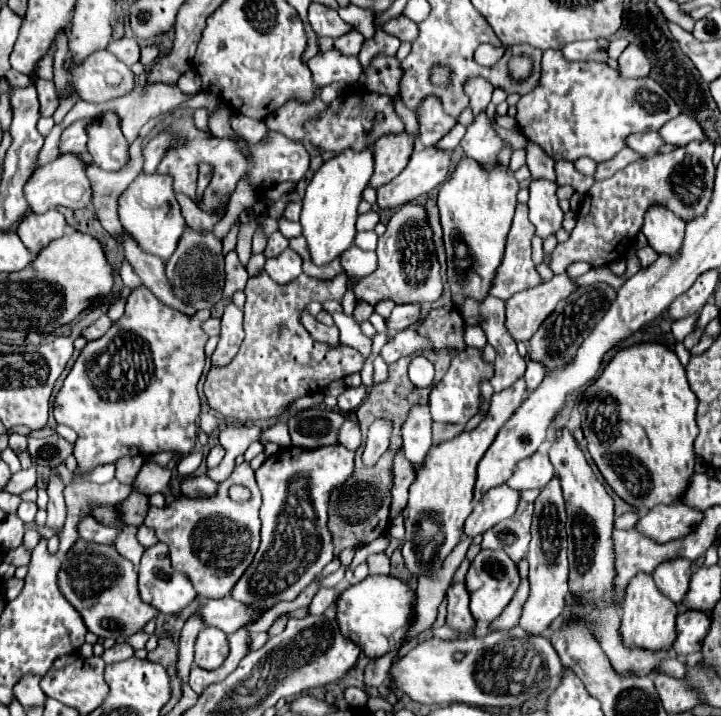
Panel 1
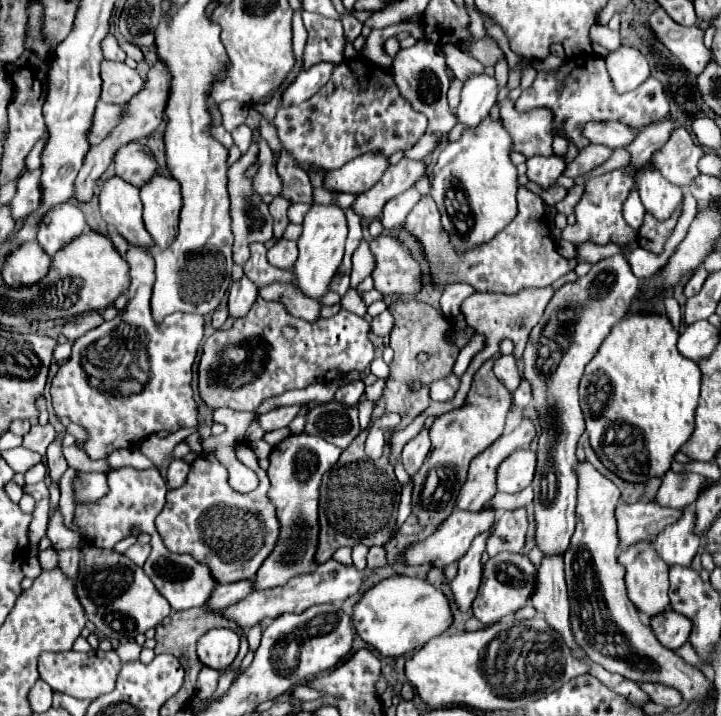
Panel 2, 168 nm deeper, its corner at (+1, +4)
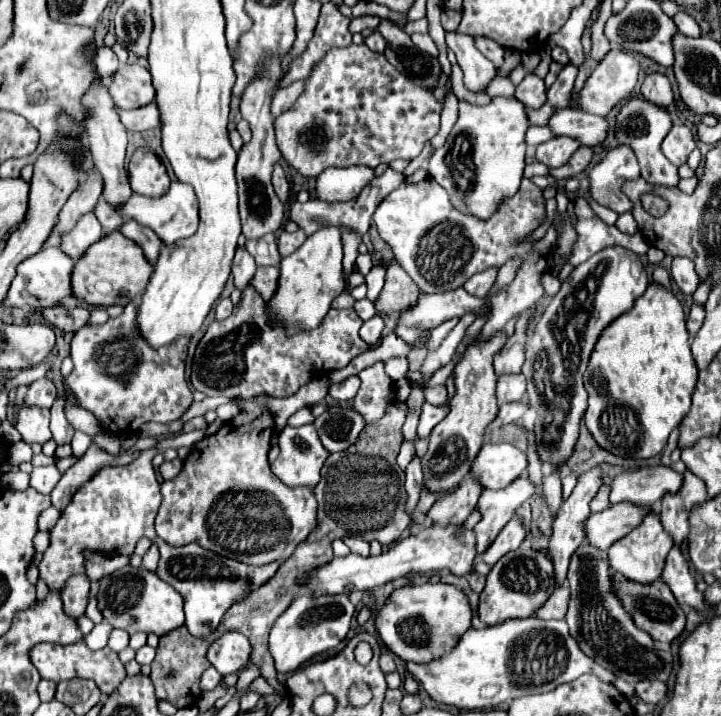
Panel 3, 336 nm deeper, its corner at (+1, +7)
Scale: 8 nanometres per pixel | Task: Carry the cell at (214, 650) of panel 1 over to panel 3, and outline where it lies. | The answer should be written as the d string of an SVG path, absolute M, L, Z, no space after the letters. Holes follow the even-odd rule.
M229 631L211 643L207 659L221 675L229 675L239 671L249 661L249 651L249 639L243 633Z

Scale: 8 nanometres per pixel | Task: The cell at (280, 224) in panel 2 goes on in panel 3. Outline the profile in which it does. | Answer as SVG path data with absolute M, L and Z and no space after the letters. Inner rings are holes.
M277 163L275 169L273 169L273 187L275 187L277 197L279 197L279 199L283 201L283 205L285 205L287 199L289 199L289 183L287 183L285 173L283 173L283 169L279 167L279 163Z

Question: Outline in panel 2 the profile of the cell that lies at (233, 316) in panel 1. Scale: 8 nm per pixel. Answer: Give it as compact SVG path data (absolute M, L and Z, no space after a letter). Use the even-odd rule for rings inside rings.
M243 276L239 282L233 282L229 290L229 314L233 318L245 316L255 298L257 298L257 286L247 276Z

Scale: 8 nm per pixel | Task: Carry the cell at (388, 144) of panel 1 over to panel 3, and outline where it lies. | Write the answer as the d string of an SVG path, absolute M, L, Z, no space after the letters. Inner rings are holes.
M367 165L325 169L317 177L317 183L315 183L317 199L327 201L327 203L355 199L373 177L375 177L375 171Z

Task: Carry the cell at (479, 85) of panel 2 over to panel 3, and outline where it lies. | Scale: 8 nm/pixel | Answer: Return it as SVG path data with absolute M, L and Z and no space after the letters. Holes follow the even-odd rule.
M455 31L447 33L447 45L457 55L457 63L463 69L463 83L473 93L483 93L487 85L497 75L495 65L485 59L473 45L473 37L459 35Z

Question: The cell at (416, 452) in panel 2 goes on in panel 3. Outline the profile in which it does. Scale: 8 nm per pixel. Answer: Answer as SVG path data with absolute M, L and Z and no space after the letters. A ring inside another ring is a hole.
M415 455L413 461L407 465L407 481L405 481L405 489L407 489L407 513L411 513L419 501L419 493L423 489L423 471L421 471L421 459Z

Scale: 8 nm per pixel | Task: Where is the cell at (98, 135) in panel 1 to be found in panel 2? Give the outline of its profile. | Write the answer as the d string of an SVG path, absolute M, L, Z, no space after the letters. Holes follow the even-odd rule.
M129 142L115 154L115 172L135 188L141 188L155 176L157 162L147 146L139 142Z

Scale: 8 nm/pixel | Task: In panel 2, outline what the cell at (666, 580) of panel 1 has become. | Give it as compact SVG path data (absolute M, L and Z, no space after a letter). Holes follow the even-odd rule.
M693 506L683 508L683 516L671 524L671 528L663 528L659 536L655 538L653 546L657 554L669 564L681 564L691 566L691 560L701 544L701 536L695 534L695 514Z

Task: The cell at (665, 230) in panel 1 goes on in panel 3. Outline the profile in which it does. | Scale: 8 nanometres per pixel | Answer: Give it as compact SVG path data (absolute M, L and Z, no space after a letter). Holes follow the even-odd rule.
M643 99L625 101L625 105L621 107L621 111L617 115L615 137L617 137L619 143L633 147L637 161L639 161L639 167L641 167L641 177L651 185L677 187L677 183L679 183L677 167L671 165L667 161L667 157L663 157L663 151L661 151L661 141L669 133L671 125L673 125L673 121L671 121L671 117L667 115L665 109L659 109L659 107L655 107L655 105L651 105L649 101L643 101Z

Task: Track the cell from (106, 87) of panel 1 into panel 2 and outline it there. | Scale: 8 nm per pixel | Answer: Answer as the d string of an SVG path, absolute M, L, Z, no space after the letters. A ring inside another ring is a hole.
M103 60L101 78L103 78L101 100L109 104L127 104L145 86L145 80L123 62Z

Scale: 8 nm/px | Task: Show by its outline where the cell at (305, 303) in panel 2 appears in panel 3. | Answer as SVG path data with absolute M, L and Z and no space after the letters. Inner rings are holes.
M259 267L255 273L255 279L251 279L251 285L259 291L259 295L269 301L275 295L279 281L279 269L277 267Z

